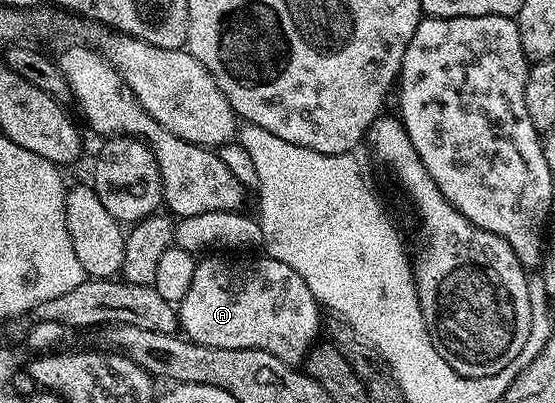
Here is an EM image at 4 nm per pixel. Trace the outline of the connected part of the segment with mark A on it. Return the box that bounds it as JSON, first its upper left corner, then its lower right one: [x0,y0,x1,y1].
[176,256,324,367]

